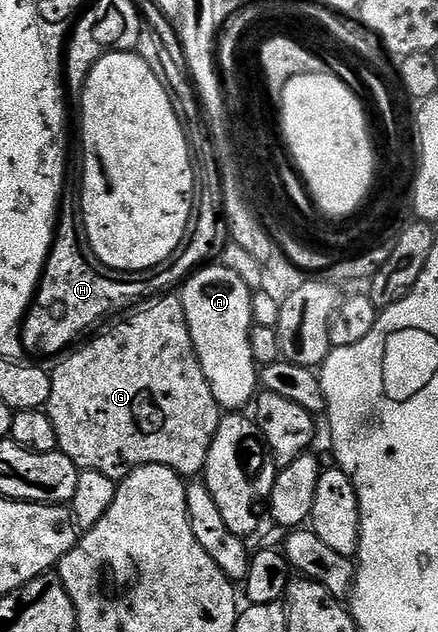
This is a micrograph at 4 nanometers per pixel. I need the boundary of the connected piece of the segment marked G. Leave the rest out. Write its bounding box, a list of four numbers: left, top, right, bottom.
[46,294,222,482]

